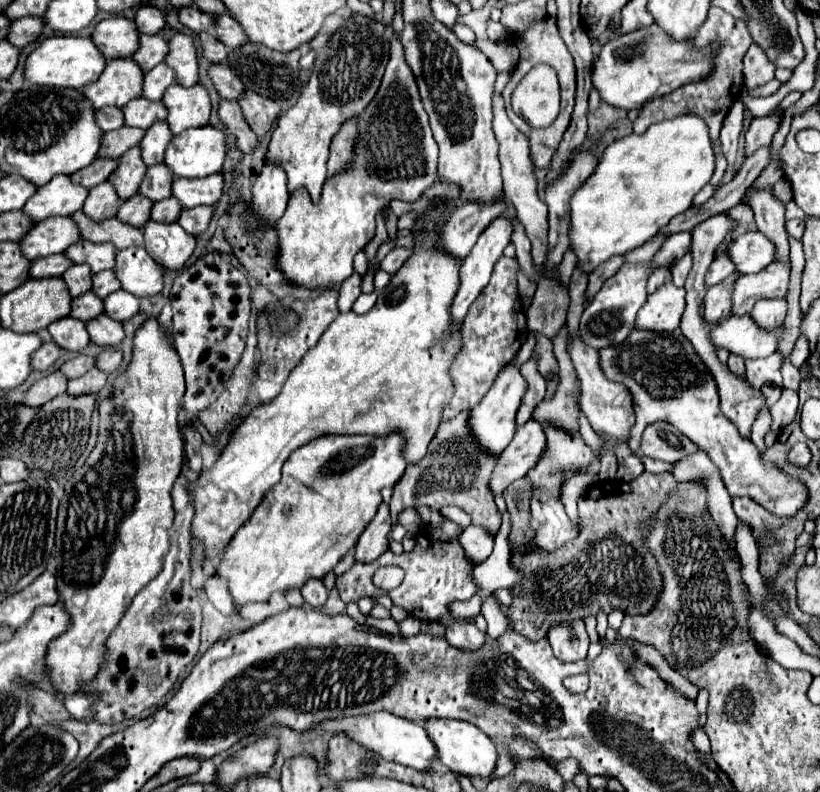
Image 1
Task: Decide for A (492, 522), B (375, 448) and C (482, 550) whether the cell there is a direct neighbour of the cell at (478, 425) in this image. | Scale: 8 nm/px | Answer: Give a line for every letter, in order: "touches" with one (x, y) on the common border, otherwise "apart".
A: touches (477, 441)
B: apart
C: apart

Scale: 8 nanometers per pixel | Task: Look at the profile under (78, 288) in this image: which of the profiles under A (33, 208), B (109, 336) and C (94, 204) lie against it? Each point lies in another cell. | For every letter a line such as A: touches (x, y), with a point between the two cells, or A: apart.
A: apart
B: apart
C: apart

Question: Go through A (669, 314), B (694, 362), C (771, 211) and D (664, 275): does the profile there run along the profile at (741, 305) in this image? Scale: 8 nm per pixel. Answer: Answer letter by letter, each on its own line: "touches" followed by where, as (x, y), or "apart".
A: apart
B: apart
C: touches (780, 260)
D: apart

